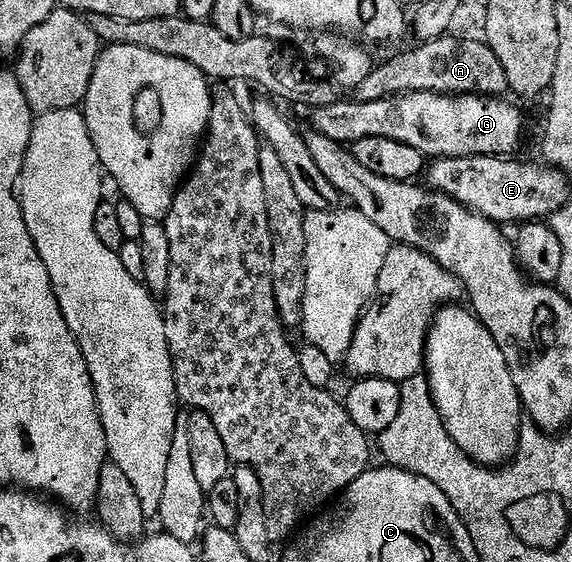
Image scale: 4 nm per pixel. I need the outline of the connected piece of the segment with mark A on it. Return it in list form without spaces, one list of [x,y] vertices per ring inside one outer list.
[[[447,34],[419,43],[418,48],[406,52],[403,56],[394,56],[391,60],[380,63],[364,78],[364,82],[356,90],[357,99],[372,102],[389,96],[402,96],[406,92],[435,92],[441,96],[492,96],[501,97],[508,89],[508,78],[504,78],[504,66],[500,66],[500,58],[492,54],[485,39],[461,40],[455,34]]]

